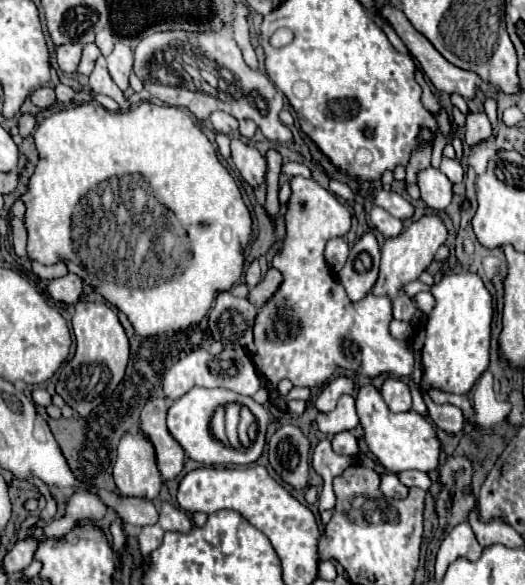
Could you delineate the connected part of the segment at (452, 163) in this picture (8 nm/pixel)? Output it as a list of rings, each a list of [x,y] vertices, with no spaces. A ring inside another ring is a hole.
[[[443,157],[439,171],[445,173],[445,175],[449,177],[451,183],[461,183],[461,181],[463,181],[463,167],[461,167],[461,163],[455,161],[455,159],[447,159],[447,157]]]

